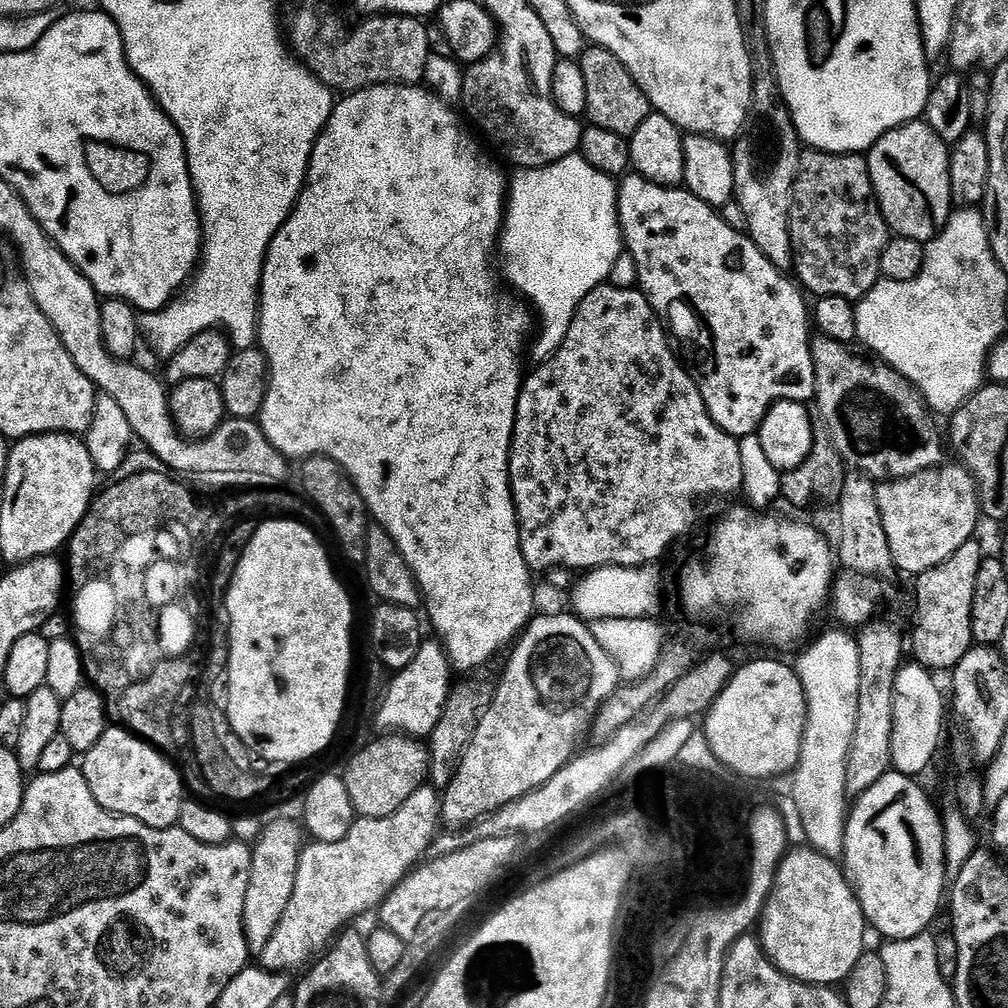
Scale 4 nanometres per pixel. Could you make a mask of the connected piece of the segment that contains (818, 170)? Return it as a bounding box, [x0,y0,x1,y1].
[788,151,890,302]

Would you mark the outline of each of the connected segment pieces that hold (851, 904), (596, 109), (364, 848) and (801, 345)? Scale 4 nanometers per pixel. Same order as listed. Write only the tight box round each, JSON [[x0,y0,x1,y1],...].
[[758,846,866,986],[578,46,654,138],[258,786,441,972],[616,174,816,438]]

